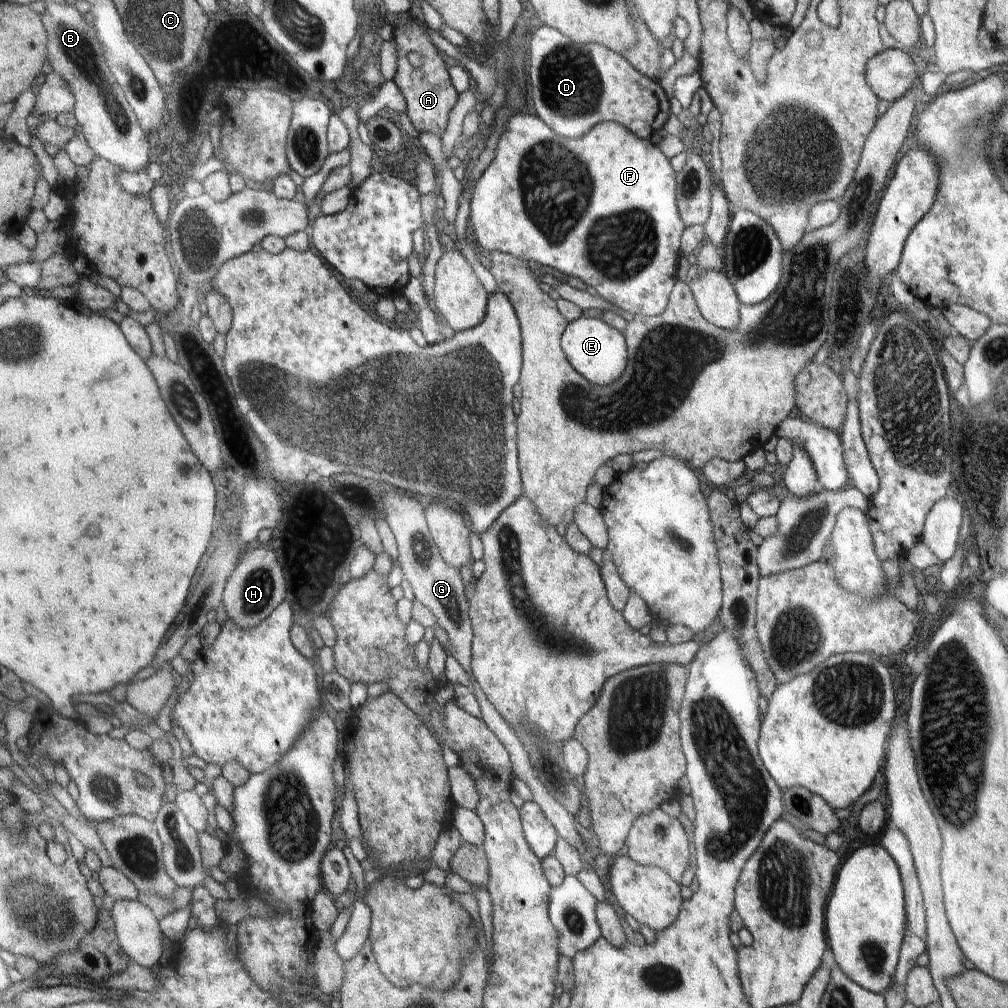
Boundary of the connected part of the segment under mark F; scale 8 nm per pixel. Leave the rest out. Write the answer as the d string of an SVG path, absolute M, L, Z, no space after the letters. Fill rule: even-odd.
M522 112L513 115L506 123L506 127L507 129L503 132L496 149L496 158L476 182L473 194L471 222L477 246L481 247L483 253L487 255L500 251L526 259L528 262L534 260L544 266L552 266L566 275L576 276L586 284L593 286L606 300L635 314L635 316L655 317L664 314L668 310L671 296L677 286L677 274L683 257L682 236L688 227L679 204L679 172L674 170L670 158L656 144L652 144L650 139L643 139L626 125L614 121L600 123L590 134L577 139L557 133L535 112Z

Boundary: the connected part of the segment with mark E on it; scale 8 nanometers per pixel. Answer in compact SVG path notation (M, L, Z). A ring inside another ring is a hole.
M582 317L572 321L563 336L563 347L574 368L590 382L600 386L610 386L618 382L629 367L629 341L626 335L602 318Z

